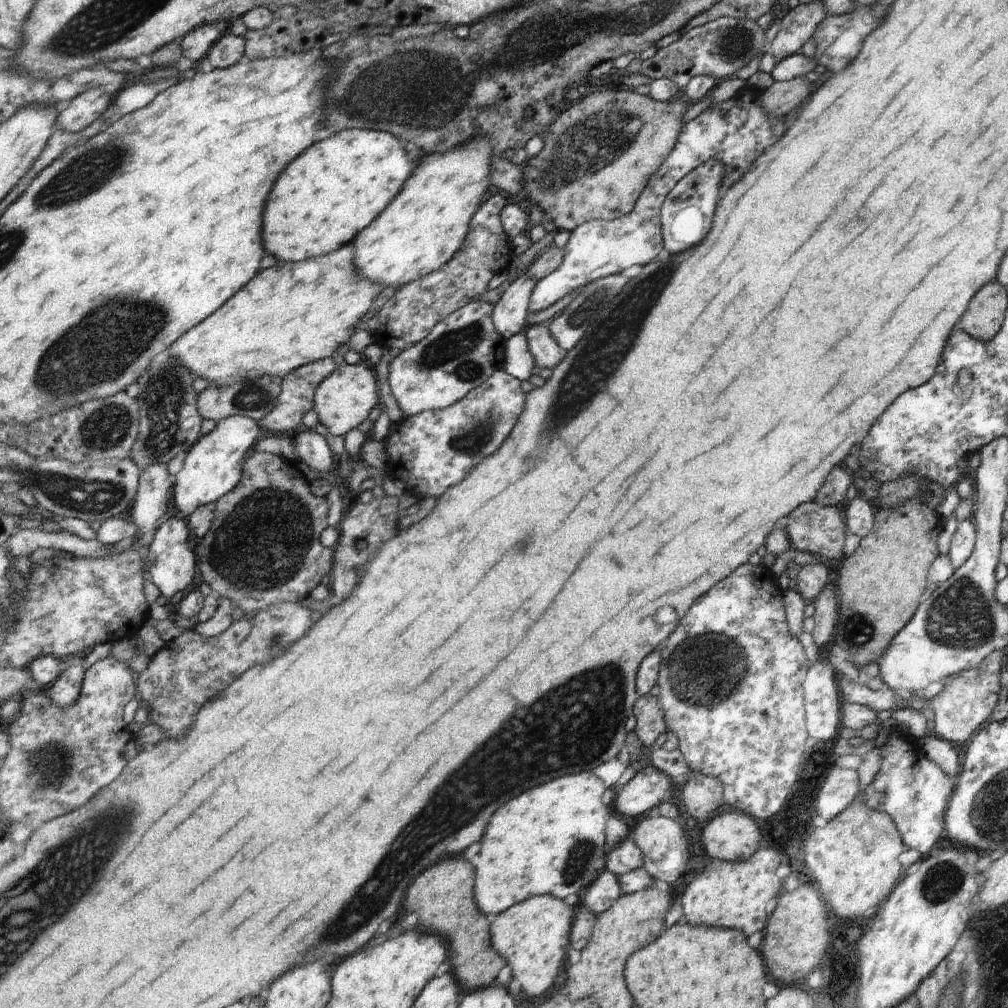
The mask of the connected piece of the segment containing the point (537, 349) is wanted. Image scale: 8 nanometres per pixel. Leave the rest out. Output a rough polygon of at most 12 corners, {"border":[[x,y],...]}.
{"border":[[528,326],[527,336],[538,368],[561,364],[565,351],[548,326]]}

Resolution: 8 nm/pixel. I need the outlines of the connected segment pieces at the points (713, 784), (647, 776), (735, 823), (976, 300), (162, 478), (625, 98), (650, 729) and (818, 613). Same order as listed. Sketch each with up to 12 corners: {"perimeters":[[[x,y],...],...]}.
{"perimeters":[[[691,773],[682,788],[693,818],[721,806],[718,778]],[[645,764],[613,792],[614,807],[637,818],[669,798],[673,779]],[[727,808],[701,842],[712,859],[746,861],[758,849],[753,820]],[[989,282],[957,320],[977,342],[1001,328],[1007,290]],[[167,464],[141,472],[131,520],[136,538],[156,532],[169,512],[173,481]],[[589,91],[521,192],[573,232],[631,214],[691,103]],[[640,696],[635,732],[646,748],[667,730],[659,696]],[[825,584],[812,602],[810,635],[818,650],[833,638],[835,589]]]}

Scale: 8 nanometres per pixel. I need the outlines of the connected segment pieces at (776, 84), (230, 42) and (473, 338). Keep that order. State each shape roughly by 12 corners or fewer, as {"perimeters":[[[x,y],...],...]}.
{"perimeters":[[[804,77],[773,81],[760,92],[769,116],[787,114],[809,96]],[[224,31],[207,54],[214,69],[245,59],[242,36]],[[469,303],[389,364],[402,418],[505,365],[496,304]]]}

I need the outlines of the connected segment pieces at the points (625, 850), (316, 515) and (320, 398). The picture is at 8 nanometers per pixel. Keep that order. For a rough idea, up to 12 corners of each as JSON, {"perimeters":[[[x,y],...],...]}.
{"perimeters":[[[632,838],[610,848],[608,871],[618,877],[644,867]],[[253,451],[195,549],[246,613],[332,574],[329,504]],[[365,364],[338,366],[315,392],[318,422],[333,436],[381,407]]]}

